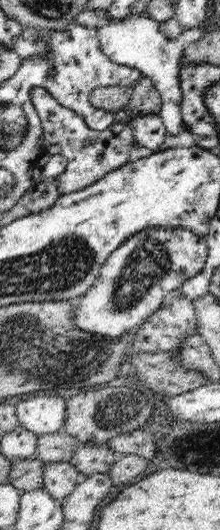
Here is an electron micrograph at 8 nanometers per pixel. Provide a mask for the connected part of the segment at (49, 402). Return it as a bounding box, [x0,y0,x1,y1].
[16,395,67,437]

